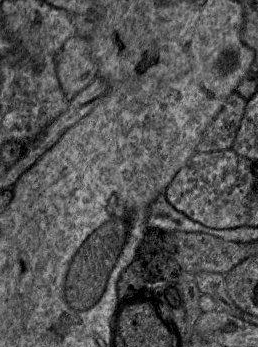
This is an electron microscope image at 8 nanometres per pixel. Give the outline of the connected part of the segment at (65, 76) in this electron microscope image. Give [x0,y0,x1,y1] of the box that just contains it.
[56,35,98,100]

